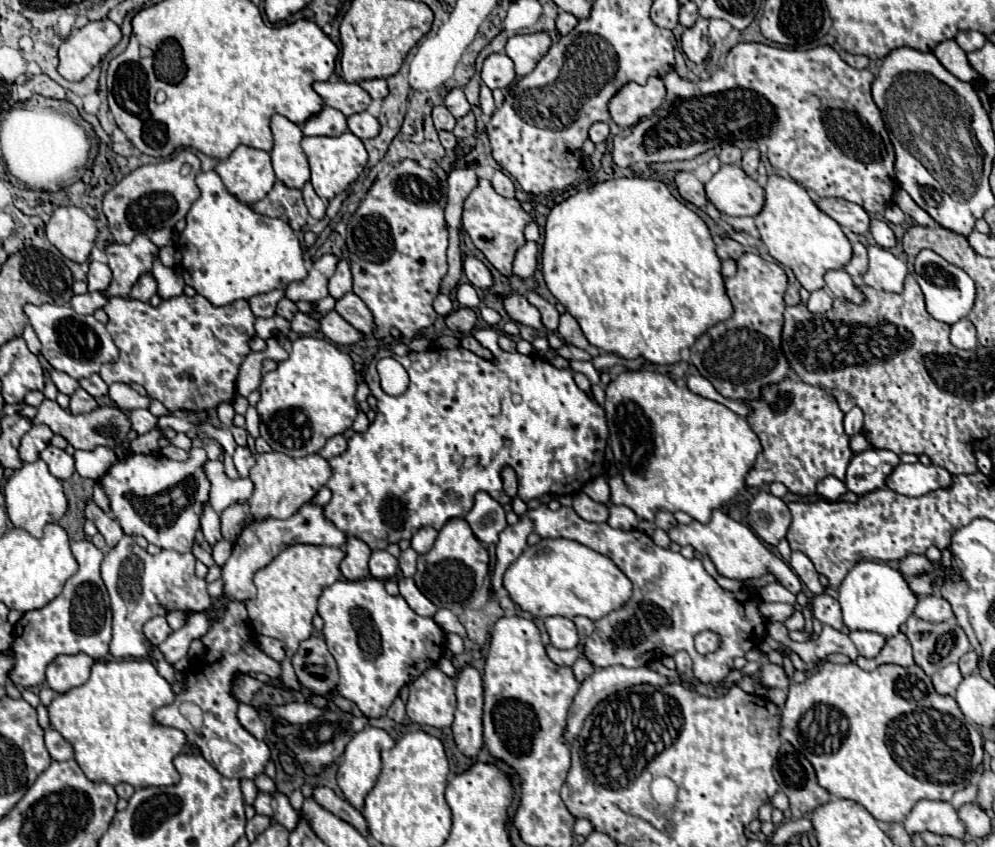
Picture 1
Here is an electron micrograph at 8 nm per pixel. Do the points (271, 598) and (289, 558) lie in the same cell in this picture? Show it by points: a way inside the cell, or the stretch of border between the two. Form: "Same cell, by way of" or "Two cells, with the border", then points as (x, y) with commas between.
Same cell, by way of (269, 595), (288, 583)

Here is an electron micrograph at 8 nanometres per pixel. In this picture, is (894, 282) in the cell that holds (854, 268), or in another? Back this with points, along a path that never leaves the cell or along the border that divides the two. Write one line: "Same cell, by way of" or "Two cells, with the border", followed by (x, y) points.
Two cells, with the border (860, 279), (862, 275), (867, 271), (868, 266), (868, 252), (866, 247)

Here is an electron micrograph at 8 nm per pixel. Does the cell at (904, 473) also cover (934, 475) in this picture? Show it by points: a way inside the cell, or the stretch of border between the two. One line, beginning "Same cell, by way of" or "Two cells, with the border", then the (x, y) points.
Same cell, by way of (933, 473)

